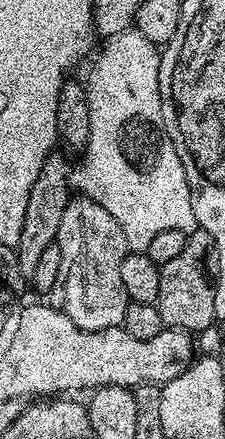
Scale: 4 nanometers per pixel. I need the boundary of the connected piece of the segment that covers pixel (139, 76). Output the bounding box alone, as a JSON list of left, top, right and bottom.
[71,29,198,253]

